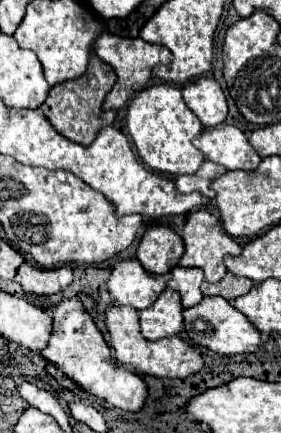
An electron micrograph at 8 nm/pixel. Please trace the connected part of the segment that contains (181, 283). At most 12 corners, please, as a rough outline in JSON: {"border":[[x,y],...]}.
{"border":[[181,265],[171,269],[171,289],[181,293],[185,309],[197,305],[203,295],[201,269]]}

